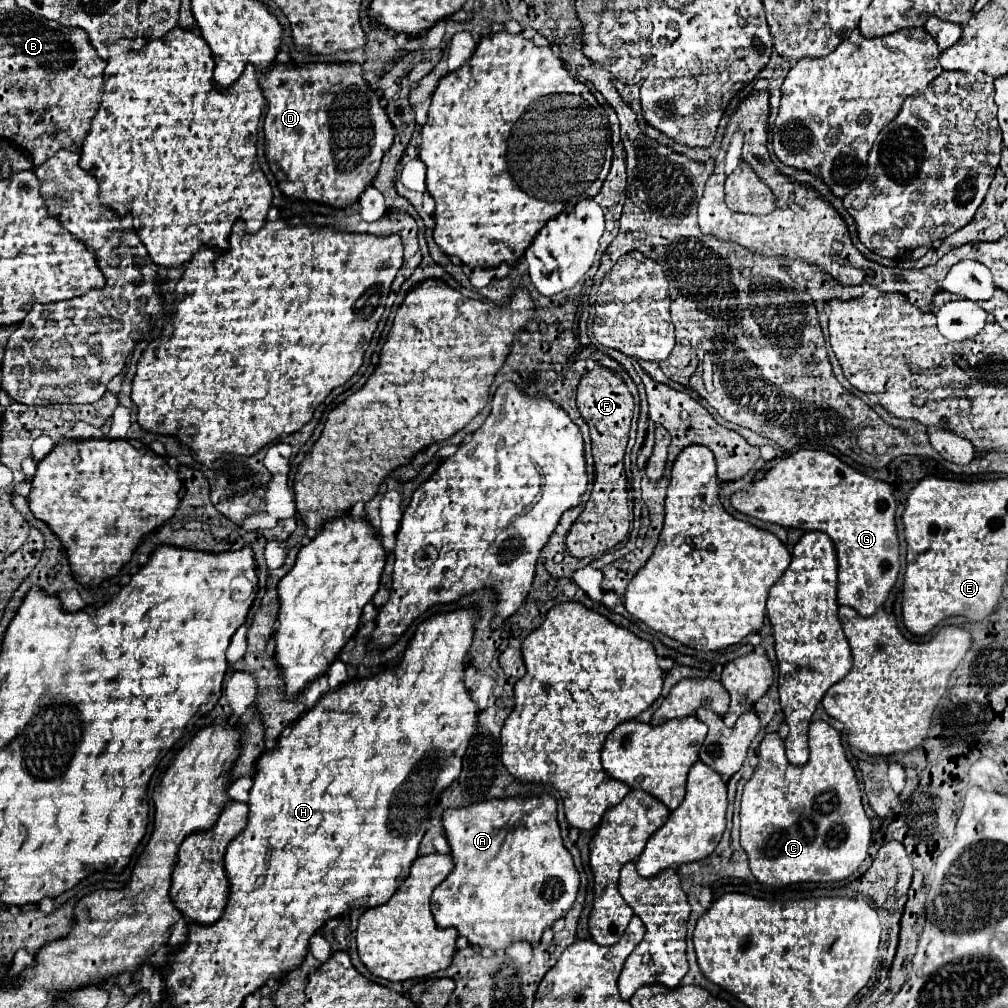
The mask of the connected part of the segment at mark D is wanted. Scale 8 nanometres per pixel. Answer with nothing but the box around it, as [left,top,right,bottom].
[262,62,394,208]

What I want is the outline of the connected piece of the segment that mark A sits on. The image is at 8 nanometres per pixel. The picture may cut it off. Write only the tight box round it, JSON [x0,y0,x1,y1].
[432,796,580,950]

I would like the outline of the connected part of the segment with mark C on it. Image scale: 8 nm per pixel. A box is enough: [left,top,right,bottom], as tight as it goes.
[740,720,870,888]

